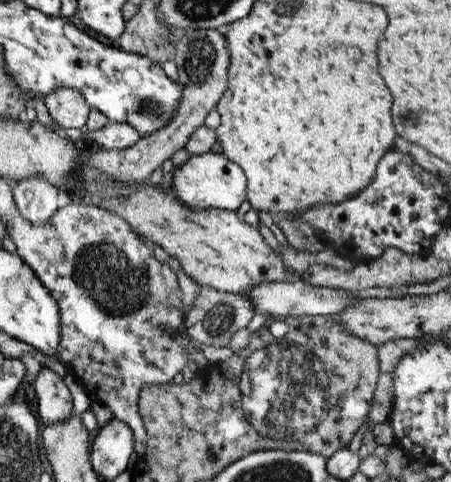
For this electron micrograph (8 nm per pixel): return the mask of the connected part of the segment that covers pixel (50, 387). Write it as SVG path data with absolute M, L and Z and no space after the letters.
M41 367L33 380L37 416L44 425L59 423L71 415L71 395L63 379L50 368Z

